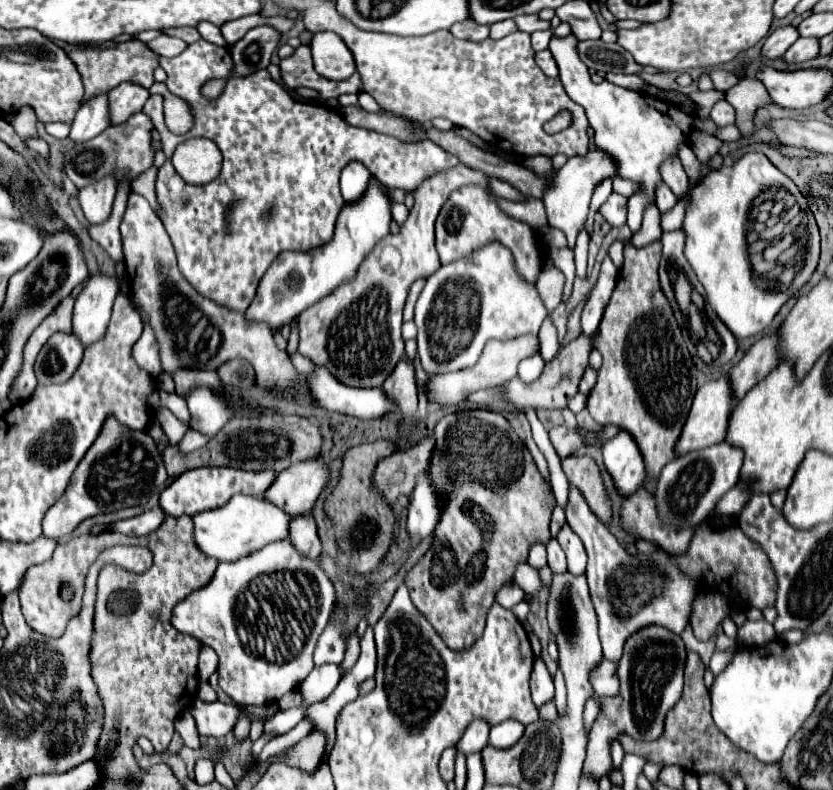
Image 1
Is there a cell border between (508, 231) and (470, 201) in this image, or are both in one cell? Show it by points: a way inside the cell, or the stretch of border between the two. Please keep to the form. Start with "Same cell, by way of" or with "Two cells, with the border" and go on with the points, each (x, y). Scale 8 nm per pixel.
Same cell, by way of (510, 230)

